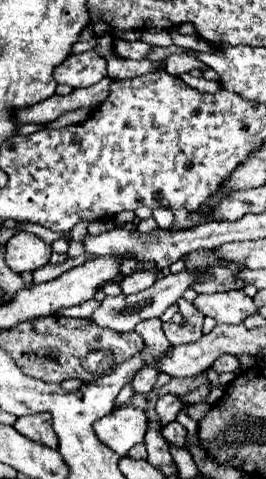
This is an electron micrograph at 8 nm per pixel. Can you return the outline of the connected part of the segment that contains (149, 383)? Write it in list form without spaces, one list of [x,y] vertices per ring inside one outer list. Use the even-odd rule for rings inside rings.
[[[149,366],[149,368],[143,368],[141,372],[137,372],[137,376],[131,380],[133,384],[133,392],[151,392],[155,380],[157,380],[157,370],[155,366]]]

